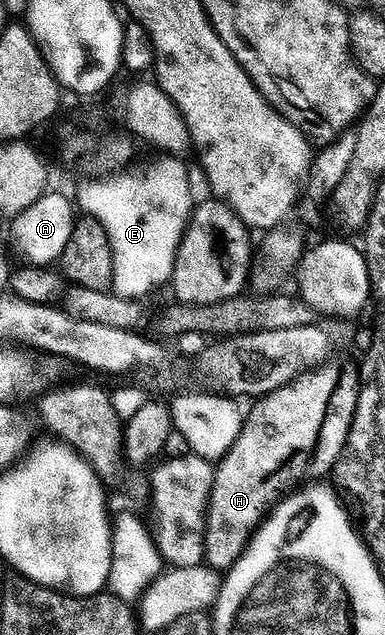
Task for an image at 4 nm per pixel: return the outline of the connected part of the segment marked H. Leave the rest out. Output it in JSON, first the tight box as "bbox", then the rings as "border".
{"bbox":[205,364,335,572],"border":[[[333,364],[319,365],[297,375],[293,382],[275,393],[262,397],[248,411],[247,421],[231,452],[216,463],[213,496],[205,516],[205,562],[218,572],[232,570],[241,559],[255,531],[269,518],[271,511],[288,495],[288,488],[279,488],[279,464],[301,444],[311,444],[319,428],[325,402],[335,382]]]}

